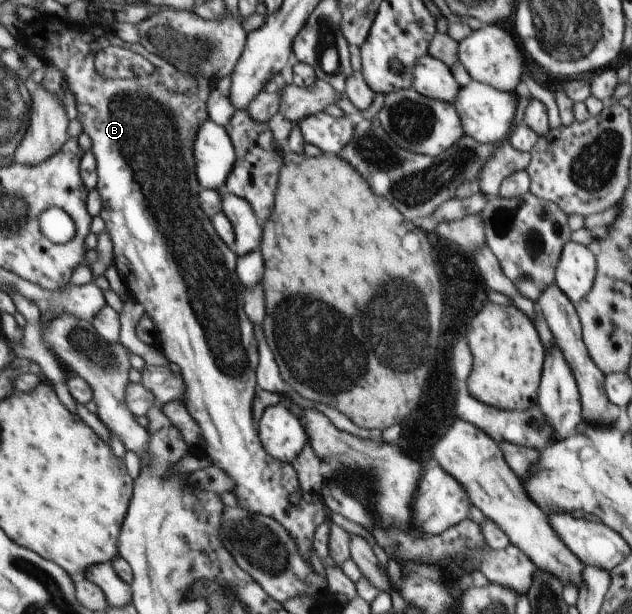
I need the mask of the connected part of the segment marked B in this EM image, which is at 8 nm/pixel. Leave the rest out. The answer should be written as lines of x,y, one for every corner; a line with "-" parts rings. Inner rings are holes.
38,16
25,25
19,39
37,55
51,60
53,68
63,72
63,78
74,95
77,120
93,143
91,150
98,175
95,189
103,200
100,217
105,221
105,232
113,243
113,265
135,302
143,305
145,315
153,320
156,346
169,362
175,362
181,368
180,374
186,385
185,398
181,402
201,428
207,444
203,454
237,482
235,496
239,498
239,506
277,520
295,540
303,559
311,565
309,558
314,533
327,520
327,510
319,493
302,491
290,463
273,459
261,445
252,418
252,403
258,387
259,350
255,327
244,312
245,290
236,271
239,257
214,230
212,220
202,210
198,199
201,186
196,175
194,146
199,128
209,120
207,102
214,80
194,72
179,72
171,62
149,54
139,41
117,37
112,26
87,26
55,16
-
108,46
141,54
153,64
155,72
143,79
103,78
97,70
96,59
98,53
-
292,494
301,497
299,504
291,504
289,498

